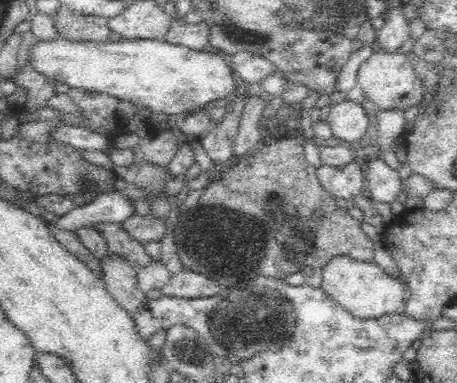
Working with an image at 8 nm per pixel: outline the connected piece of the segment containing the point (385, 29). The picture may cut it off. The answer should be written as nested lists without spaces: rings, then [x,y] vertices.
[[[406,5],[399,8],[388,8],[384,14],[384,25],[376,30],[380,50],[384,53],[394,54],[400,52],[402,44],[409,39],[409,21],[404,14]]]

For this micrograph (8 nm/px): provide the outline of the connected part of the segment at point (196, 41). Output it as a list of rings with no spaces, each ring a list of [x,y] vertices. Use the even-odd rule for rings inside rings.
[[[173,18],[165,41],[190,50],[204,51],[210,49],[209,36],[210,27],[203,20],[198,24],[188,24],[184,19]]]

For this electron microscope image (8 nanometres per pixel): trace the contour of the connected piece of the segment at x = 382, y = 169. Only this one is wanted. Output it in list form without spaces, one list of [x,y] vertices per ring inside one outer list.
[[[377,156],[375,160],[363,162],[363,188],[369,199],[380,203],[392,204],[401,192],[398,171],[390,168]]]

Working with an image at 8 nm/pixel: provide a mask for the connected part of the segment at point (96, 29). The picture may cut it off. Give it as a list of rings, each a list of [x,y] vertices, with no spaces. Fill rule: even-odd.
[[[60,5],[56,18],[53,18],[59,36],[74,42],[110,41],[112,32],[107,20],[100,16],[81,16],[72,13],[65,5]]]

